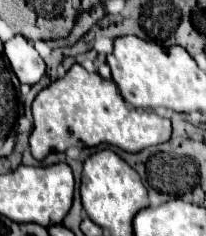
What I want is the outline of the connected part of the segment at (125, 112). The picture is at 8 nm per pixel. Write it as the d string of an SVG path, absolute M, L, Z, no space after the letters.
M74 63L70 67L70 71L56 79L54 83L50 83L48 87L44 87L38 97L32 103L32 115L34 115L34 131L30 135L30 149L34 159L44 159L48 153L62 153L68 147L94 147L100 143L108 143L114 147L120 147L124 151L130 153L138 153L150 145L158 145L158 143L166 143L172 134L171 114L172 110L162 109L138 109L126 105L126 101L122 99L116 83L112 79L100 77L98 73L88 73L82 65Z

